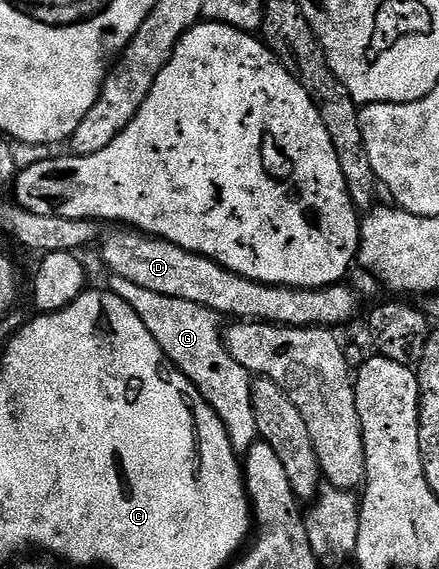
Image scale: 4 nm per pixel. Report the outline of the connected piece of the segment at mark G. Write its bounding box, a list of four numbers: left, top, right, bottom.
[107,276,259,454]

